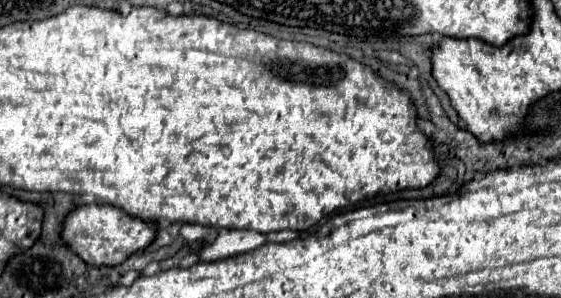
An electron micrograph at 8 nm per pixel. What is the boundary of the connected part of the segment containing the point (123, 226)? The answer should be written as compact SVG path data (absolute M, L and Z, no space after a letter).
M77 205L65 217L65 241L73 245L73 253L77 253L85 263L101 267L101 265L119 265L131 253L143 251L155 239L155 225L145 223L141 219L129 217L123 209L115 209L111 205Z

